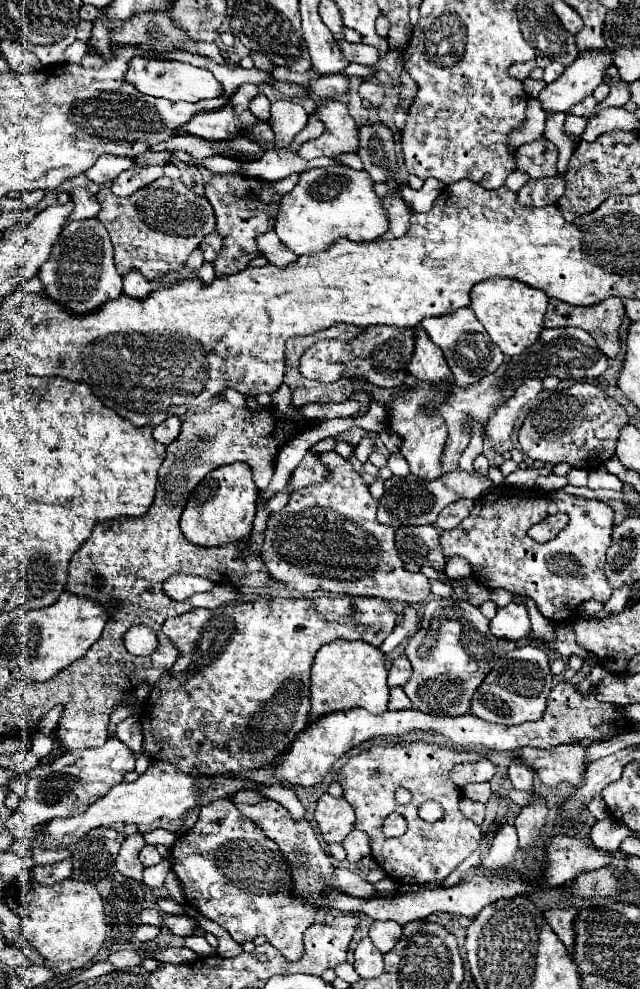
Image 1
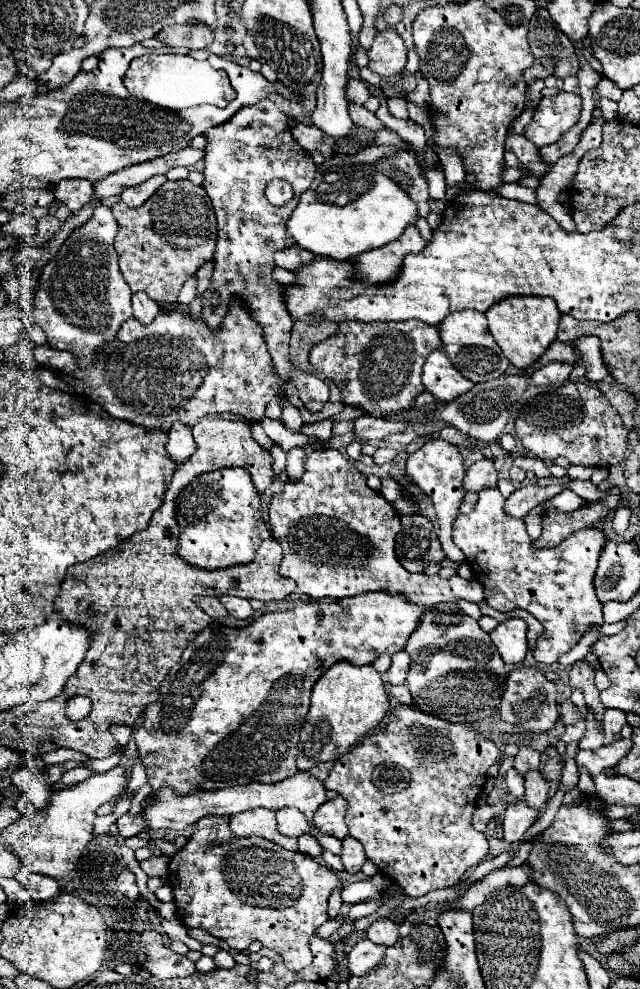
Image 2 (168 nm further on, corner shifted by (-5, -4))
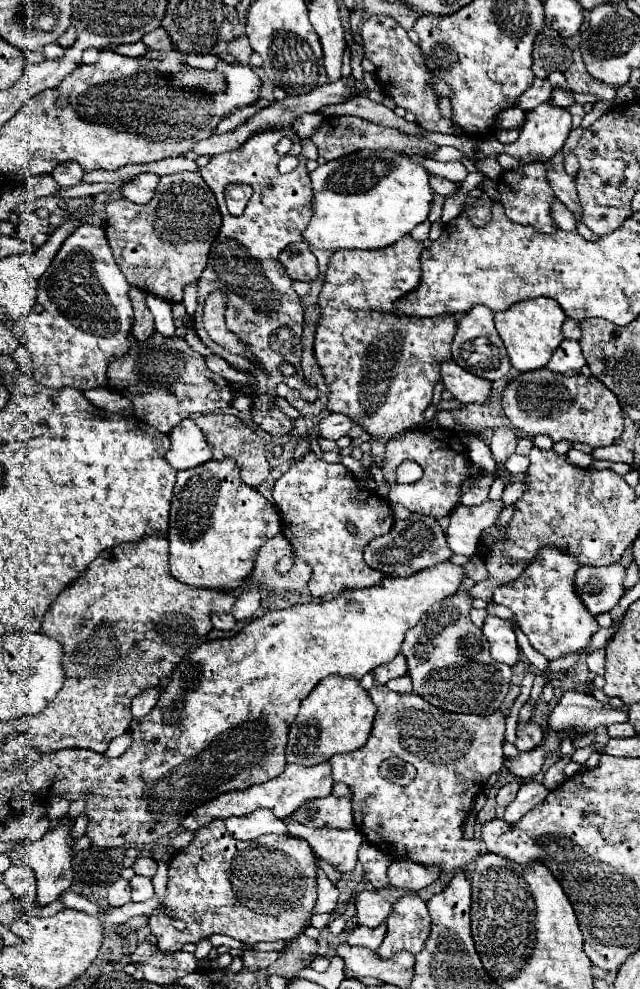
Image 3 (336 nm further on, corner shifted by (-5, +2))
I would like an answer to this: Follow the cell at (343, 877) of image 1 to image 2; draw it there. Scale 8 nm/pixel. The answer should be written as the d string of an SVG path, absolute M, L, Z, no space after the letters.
M204 817L194 825L188 843L170 859L168 879L174 893L176 913L184 927L204 929L236 951L244 951L252 941L260 941L262 947L280 953L290 971L302 971L312 963L308 941L314 931L328 921L328 897L332 889L340 885L338 875L332 869L322 867L310 855L286 851L268 839L232 837L232 833L228 833L228 817Z

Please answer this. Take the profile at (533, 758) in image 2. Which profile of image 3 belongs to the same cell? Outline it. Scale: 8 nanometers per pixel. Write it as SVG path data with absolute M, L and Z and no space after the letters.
M526 723L524 727L518 729L516 735L518 735L516 739L518 751L532 751L542 743L542 729L536 723Z

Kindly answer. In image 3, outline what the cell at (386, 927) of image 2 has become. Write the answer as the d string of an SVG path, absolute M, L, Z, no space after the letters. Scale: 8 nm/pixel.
M362 891L356 897L356 917L358 917L358 925L378 927L378 925L382 925L388 919L390 913L392 913L392 905L380 893Z

